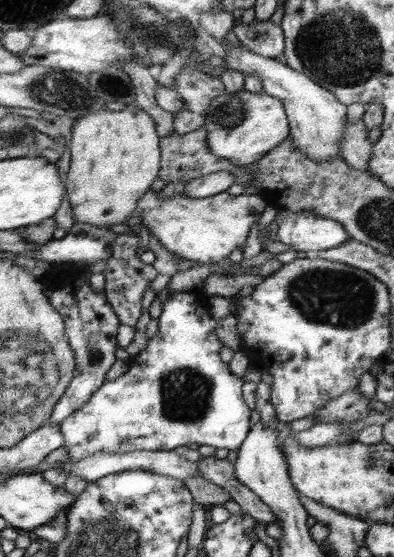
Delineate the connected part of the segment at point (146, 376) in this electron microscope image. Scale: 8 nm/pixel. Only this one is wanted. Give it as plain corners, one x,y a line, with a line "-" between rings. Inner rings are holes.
198,287
194,290
185,292
175,292
167,290
166,288
156,293
157,298
161,301
161,314
158,316
158,333
150,338
146,343
146,348
142,349
138,355
131,357
128,361
132,369
116,378
116,380
109,381
108,385
104,384
98,392
94,393
87,404
68,416
67,420
60,423
60,432
64,436
64,443
62,447
66,448
68,452
68,459
70,460
84,460
92,454
99,452
112,453
131,453
131,452
148,452
148,451
172,451
176,450
181,445
198,444
209,445
217,449
227,449
228,451
238,451
244,443
250,428
250,407
244,402
242,398
242,385
245,382
243,378
232,374
228,368
228,364
222,361
220,357
220,350
222,349
222,342
216,335
215,327
217,321
212,317
209,310
209,295
201,291

